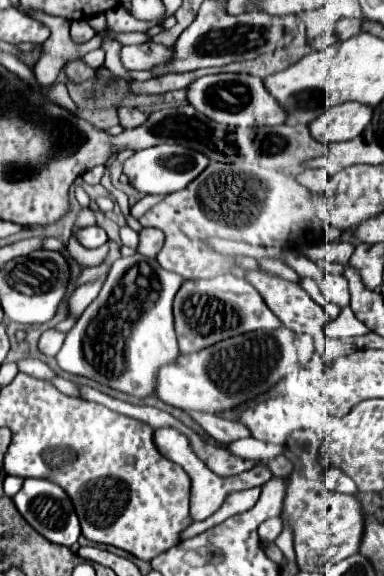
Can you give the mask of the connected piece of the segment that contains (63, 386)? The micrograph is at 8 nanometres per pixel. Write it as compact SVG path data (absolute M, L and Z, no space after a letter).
M54 376L54 378L50 380L50 384L54 384L60 392L64 392L64 394L68 394L68 396L80 396L80 394L78 394L78 388L76 388L70 380L64 380L62 376Z

